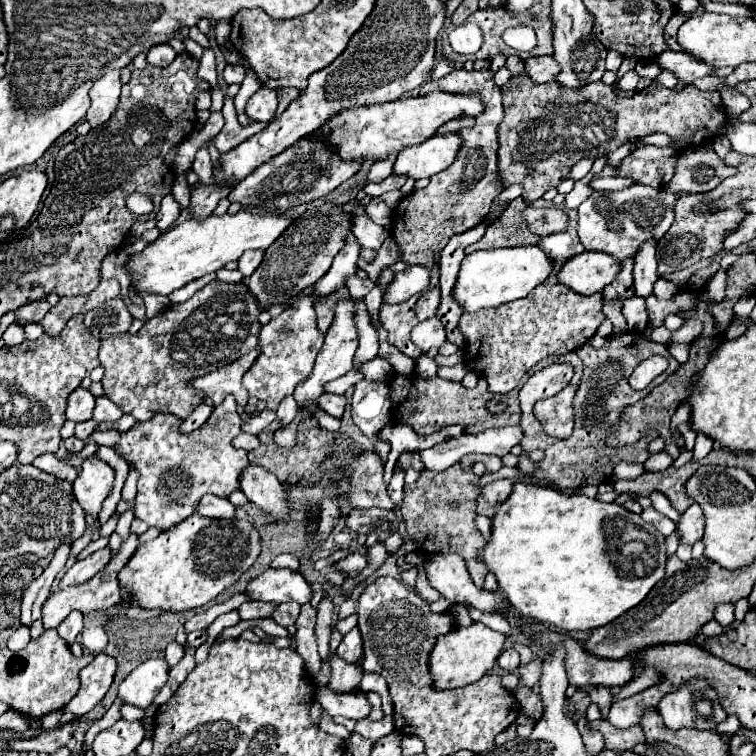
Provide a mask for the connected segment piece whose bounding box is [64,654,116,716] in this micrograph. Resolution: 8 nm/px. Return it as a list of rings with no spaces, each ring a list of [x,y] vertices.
[[[96,654],[94,660],[80,670],[80,690],[66,704],[64,712],[74,712],[76,716],[88,714],[108,692],[116,672],[116,662],[108,654]]]

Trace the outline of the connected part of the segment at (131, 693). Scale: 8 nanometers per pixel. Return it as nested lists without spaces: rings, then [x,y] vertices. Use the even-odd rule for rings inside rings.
[[[150,658],[142,662],[126,680],[120,684],[118,698],[126,704],[134,704],[138,708],[148,708],[158,694],[158,690],[168,680],[168,662],[164,658]]]

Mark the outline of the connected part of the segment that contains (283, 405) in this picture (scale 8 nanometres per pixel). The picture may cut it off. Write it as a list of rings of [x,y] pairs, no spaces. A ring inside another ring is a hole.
[[[290,394],[290,396],[286,396],[286,398],[280,402],[276,416],[278,416],[278,420],[282,420],[282,424],[284,424],[284,426],[288,426],[288,424],[292,422],[292,418],[296,416],[296,412],[298,412],[296,400],[294,400],[294,396]]]

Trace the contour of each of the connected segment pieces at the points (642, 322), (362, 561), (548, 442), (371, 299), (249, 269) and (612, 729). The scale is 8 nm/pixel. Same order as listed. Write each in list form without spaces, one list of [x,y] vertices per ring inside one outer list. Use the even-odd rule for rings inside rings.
[[[632,296],[624,302],[622,314],[628,324],[628,332],[642,332],[648,326],[648,312],[646,312],[646,300]]]
[[[356,552],[356,554],[350,554],[342,560],[338,560],[336,564],[332,564],[332,568],[334,570],[344,570],[346,574],[354,574],[354,572],[360,572],[360,570],[366,568],[366,558]]]
[[[622,334],[620,338],[610,338],[606,342],[604,348],[600,350],[594,350],[590,344],[586,346],[580,346],[576,350],[576,354],[580,356],[580,360],[584,362],[584,376],[582,376],[582,382],[580,382],[580,388],[578,388],[578,394],[574,398],[574,412],[576,412],[576,426],[574,426],[574,434],[566,440],[560,440],[560,438],[552,438],[544,432],[542,428],[542,422],[538,422],[538,418],[534,416],[534,402],[528,402],[528,400],[520,400],[520,406],[522,406],[522,432],[524,432],[524,438],[520,442],[522,450],[524,452],[530,452],[534,448],[540,448],[546,452],[546,458],[542,462],[530,462],[526,454],[520,456],[520,464],[518,468],[522,472],[526,472],[528,476],[534,476],[534,478],[548,478],[552,480],[562,492],[564,490],[574,490],[574,488],[580,488],[580,486],[586,486],[586,484],[602,484],[604,478],[608,480],[616,462],[620,460],[626,460],[626,462],[646,462],[648,460],[648,452],[646,452],[646,446],[624,446],[624,448],[608,448],[606,446],[606,434],[608,434],[608,428],[616,426],[618,418],[620,418],[620,408],[622,406],[630,406],[638,400],[642,400],[646,394],[650,394],[650,390],[658,384],[662,384],[670,374],[674,374],[674,370],[678,370],[678,362],[670,356],[668,348],[662,346],[662,344],[656,344],[656,342],[648,342],[646,338],[642,336],[636,336],[636,334]],[[654,354],[660,354],[664,358],[668,358],[670,366],[668,370],[658,376],[648,388],[644,390],[632,390],[630,384],[628,384],[628,378],[630,374],[634,372],[634,368],[654,356]]]
[[[374,286],[374,288],[364,296],[364,302],[366,302],[368,310],[370,310],[370,316],[378,320],[378,308],[380,308],[380,304],[382,304],[382,296],[380,296],[378,286]]]
[[[250,250],[250,252],[246,252],[246,254],[240,256],[240,260],[238,260],[238,270],[244,274],[244,278],[252,276],[252,272],[254,272],[254,270],[258,268],[258,264],[262,262],[262,256],[264,256],[262,250]]]
[[[596,720],[596,722],[590,722],[590,726],[598,732],[604,734],[604,740],[606,740],[606,748],[610,750],[616,750],[616,752],[624,752],[624,750],[632,750],[636,744],[644,744],[646,742],[646,736],[642,732],[640,726],[632,726],[628,730],[620,730],[616,726],[612,726],[608,720]]]

